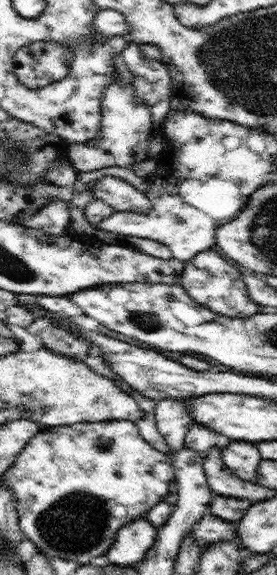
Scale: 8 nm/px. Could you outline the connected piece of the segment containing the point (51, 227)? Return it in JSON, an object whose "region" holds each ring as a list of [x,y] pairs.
{"region":[[[55,199],[41,207],[32,217],[27,217],[22,225],[52,235],[64,235],[68,233],[67,227],[71,219],[69,205],[70,201]]]}

